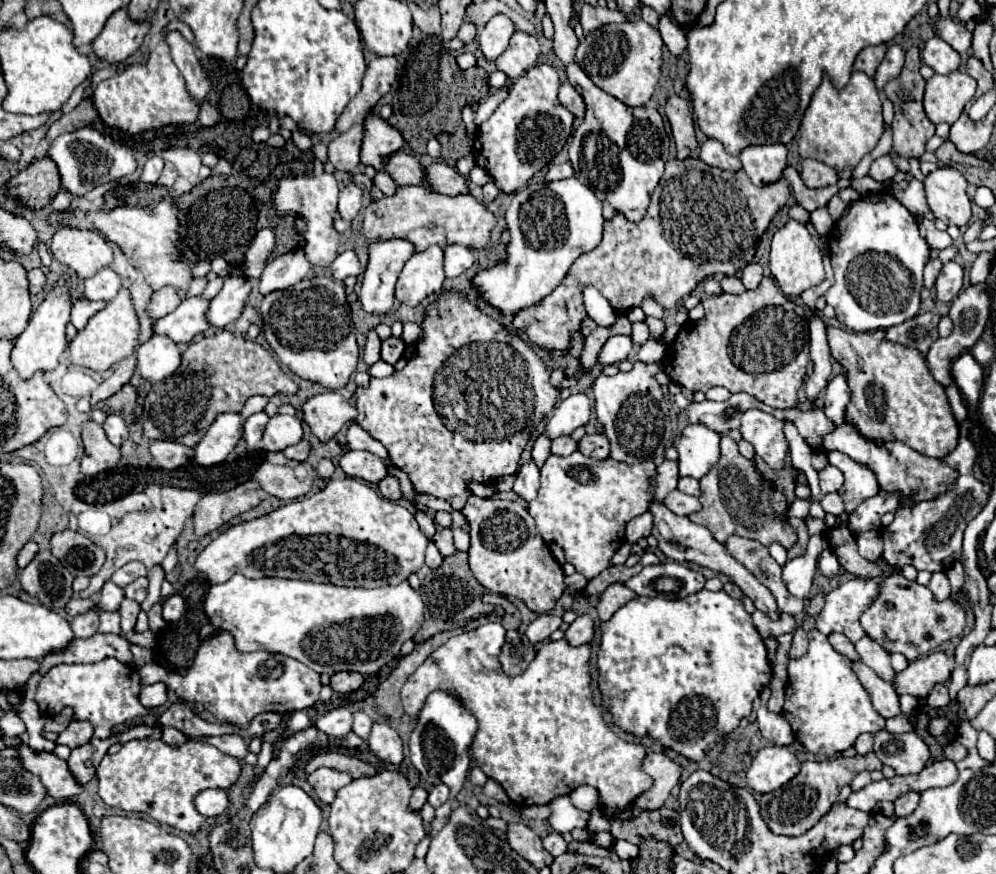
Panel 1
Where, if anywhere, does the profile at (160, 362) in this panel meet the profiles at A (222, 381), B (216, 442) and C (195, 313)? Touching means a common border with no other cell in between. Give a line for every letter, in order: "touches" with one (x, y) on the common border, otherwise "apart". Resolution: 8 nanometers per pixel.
A: touches (171, 374)
B: apart
C: touches (167, 337)

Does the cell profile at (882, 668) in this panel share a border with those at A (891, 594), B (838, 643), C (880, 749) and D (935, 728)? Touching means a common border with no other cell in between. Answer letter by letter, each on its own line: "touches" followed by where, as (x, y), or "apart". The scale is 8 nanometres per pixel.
A: touches (878, 642)
B: touches (856, 652)
C: apart
D: apart

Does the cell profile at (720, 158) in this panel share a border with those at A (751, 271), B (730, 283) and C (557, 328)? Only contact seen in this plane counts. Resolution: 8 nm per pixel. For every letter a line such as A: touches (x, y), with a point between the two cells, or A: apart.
A: apart
B: apart
C: touches (716, 166)

